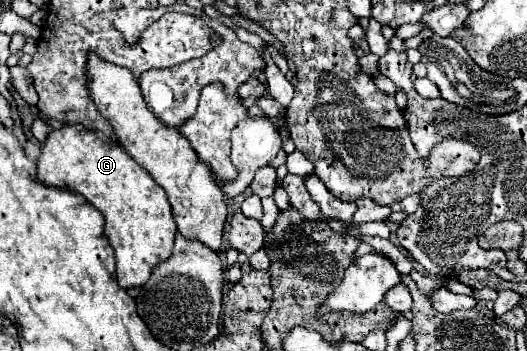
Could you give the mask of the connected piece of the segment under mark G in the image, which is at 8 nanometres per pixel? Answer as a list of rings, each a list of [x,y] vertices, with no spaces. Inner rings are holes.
[[[64,125],[62,129],[54,129],[48,133],[36,165],[38,165],[38,179],[44,185],[62,187],[62,189],[80,193],[104,215],[104,235],[116,253],[116,281],[122,289],[144,285],[144,281],[148,281],[150,277],[150,271],[160,261],[170,257],[174,235],[176,235],[176,223],[174,223],[166,193],[144,171],[144,167],[140,167],[122,147],[118,147],[118,143],[110,141],[108,137],[98,139],[98,133],[92,129],[86,129],[84,125]]]

